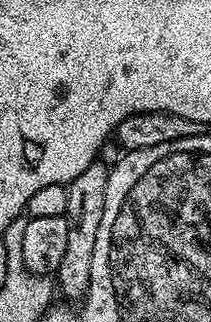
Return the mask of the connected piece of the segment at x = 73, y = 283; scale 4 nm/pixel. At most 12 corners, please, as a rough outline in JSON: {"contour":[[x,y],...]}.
{"contour":[[95,161],[65,188],[68,249],[56,287],[81,300],[104,217],[107,164]]}

